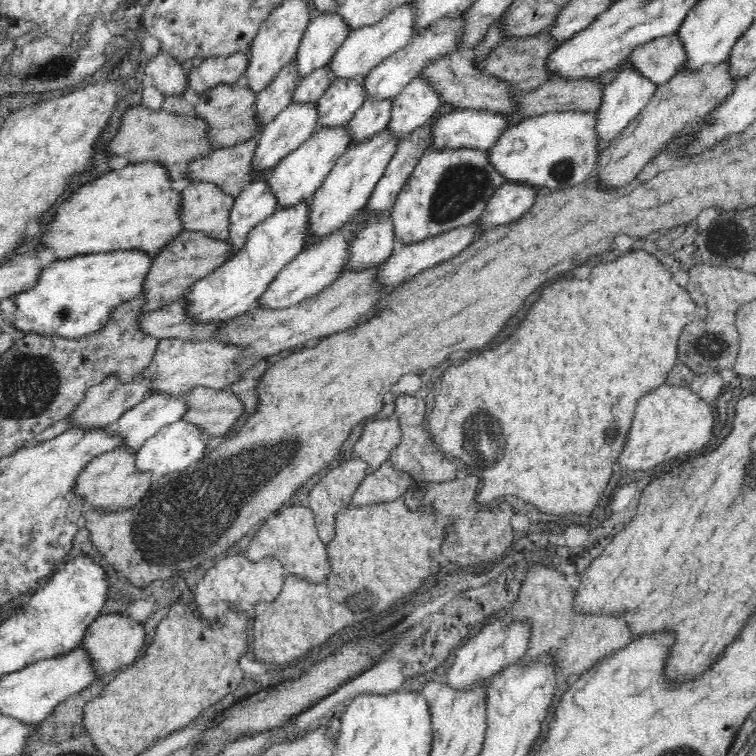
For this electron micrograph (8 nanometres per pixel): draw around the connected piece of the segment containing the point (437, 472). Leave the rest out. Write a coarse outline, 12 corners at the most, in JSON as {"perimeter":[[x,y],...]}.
{"perimeter":[[399,395],[401,442],[389,461],[414,484],[455,479],[425,427],[426,401]]}

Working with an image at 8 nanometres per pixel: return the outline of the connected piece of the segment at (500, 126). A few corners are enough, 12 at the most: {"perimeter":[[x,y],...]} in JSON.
{"perimeter":[[458,109],[432,122],[428,150],[486,151],[511,124]]}

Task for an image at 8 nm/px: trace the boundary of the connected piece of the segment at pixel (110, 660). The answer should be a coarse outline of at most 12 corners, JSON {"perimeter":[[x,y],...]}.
{"perimeter":[[100,614],[80,645],[100,678],[132,664],[142,650],[141,622]]}

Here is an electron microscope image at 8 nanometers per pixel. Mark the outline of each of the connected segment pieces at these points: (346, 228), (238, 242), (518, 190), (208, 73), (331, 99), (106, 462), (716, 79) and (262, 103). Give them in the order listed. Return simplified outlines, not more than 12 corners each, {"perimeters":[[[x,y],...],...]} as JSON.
{"perimeters":[[[365,209],[298,253],[257,298],[263,308],[298,304],[342,274]],[[264,180],[252,181],[229,212],[234,252],[250,230],[278,210]],[[506,181],[474,223],[484,231],[518,220],[536,188]],[[248,53],[205,58],[187,76],[195,93],[241,83]],[[364,77],[332,80],[316,128],[346,125],[367,100]],[[118,448],[89,462],[72,486],[92,513],[124,513],[154,477]],[[727,59],[657,85],[602,150],[600,189],[628,184],[738,80]],[[291,61],[256,94],[255,120],[272,122],[299,81]]]}

